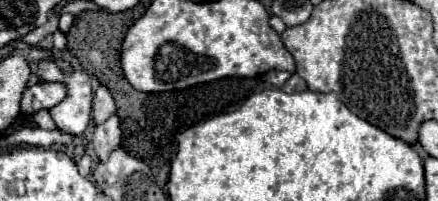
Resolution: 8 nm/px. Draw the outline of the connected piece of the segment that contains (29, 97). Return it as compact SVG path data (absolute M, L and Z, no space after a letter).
M39 82L35 86L29 86L23 94L21 100L21 112L23 114L33 114L37 110L49 110L53 106L57 106L63 98L65 98L67 90L63 84L47 84L47 82Z

